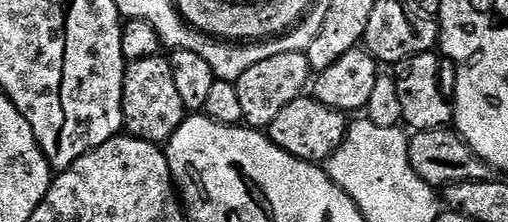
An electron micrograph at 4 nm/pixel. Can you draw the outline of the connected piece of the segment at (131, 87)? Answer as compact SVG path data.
M169 57L141 58L127 65L122 111L124 130L129 137L155 144L170 141L176 128L180 128L182 121L187 118L188 111L184 100L180 100L180 91L177 90L176 80L172 76Z

